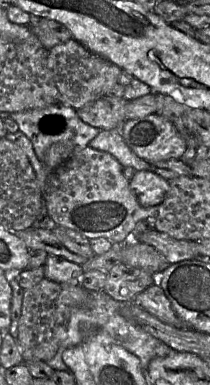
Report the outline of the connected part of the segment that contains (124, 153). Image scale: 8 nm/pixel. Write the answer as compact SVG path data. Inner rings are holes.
M119 129L101 130L90 141L89 147L111 154L123 167L131 167L135 171L151 171L151 164L136 156L126 145Z

